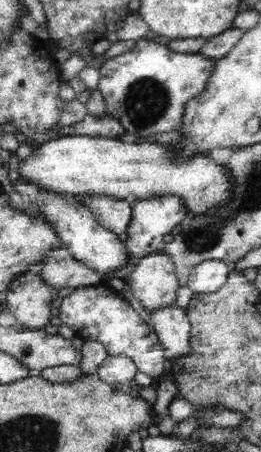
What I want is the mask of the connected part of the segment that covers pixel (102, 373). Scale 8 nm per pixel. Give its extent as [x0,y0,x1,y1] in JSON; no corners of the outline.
[97,354,137,390]

